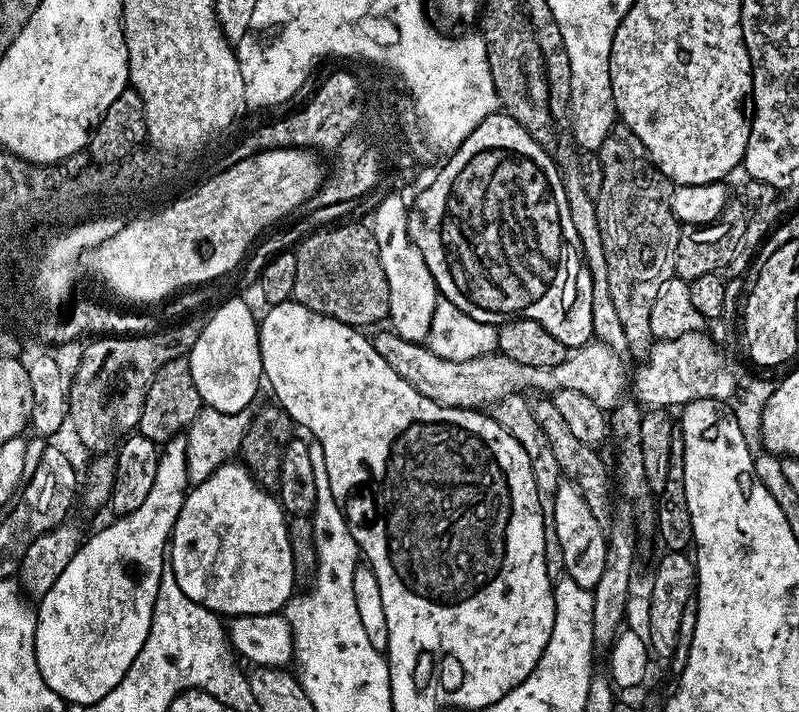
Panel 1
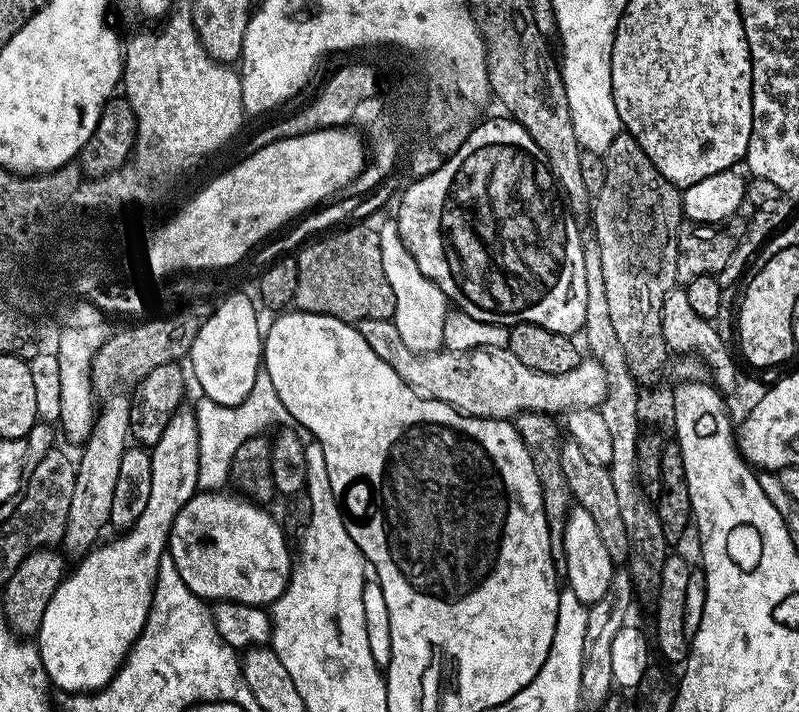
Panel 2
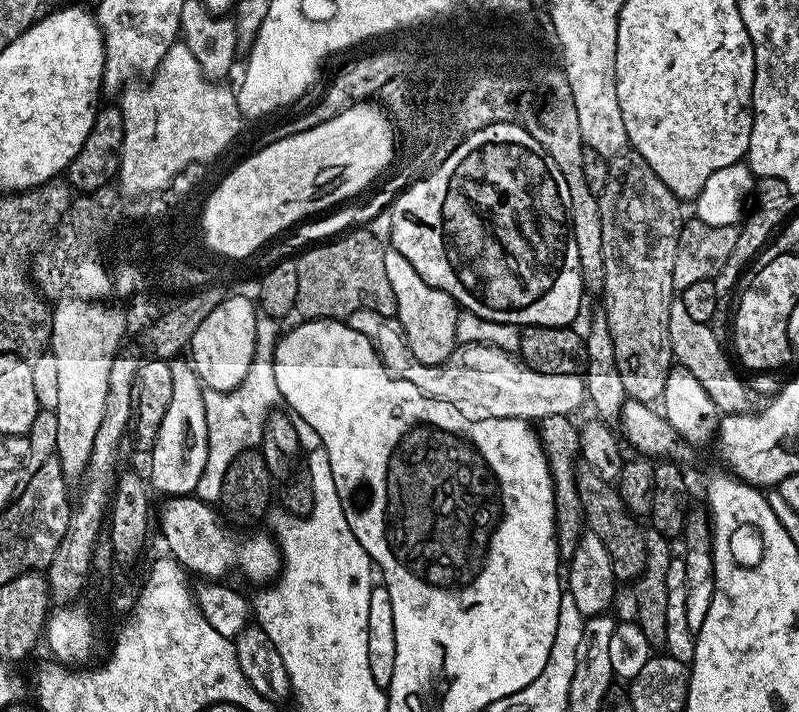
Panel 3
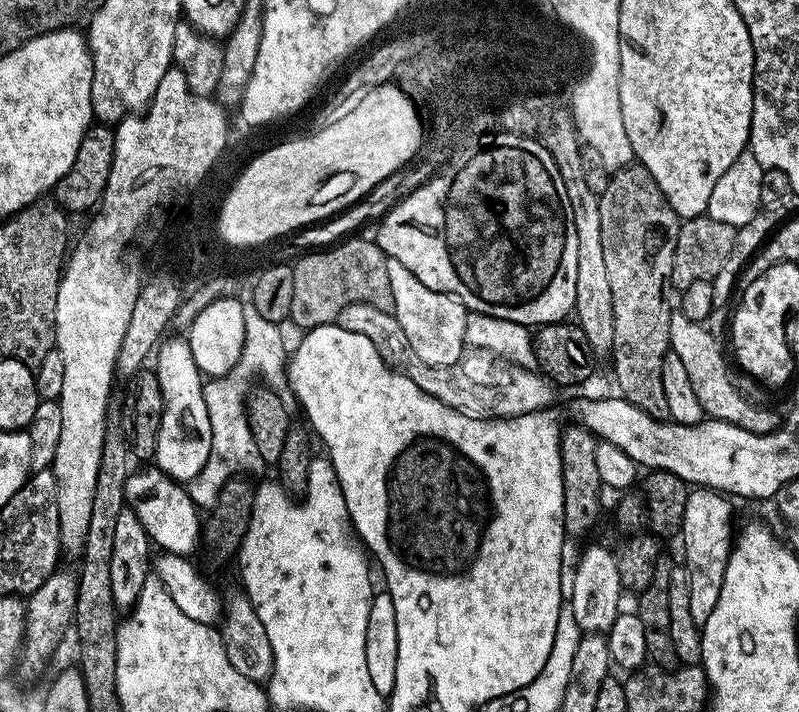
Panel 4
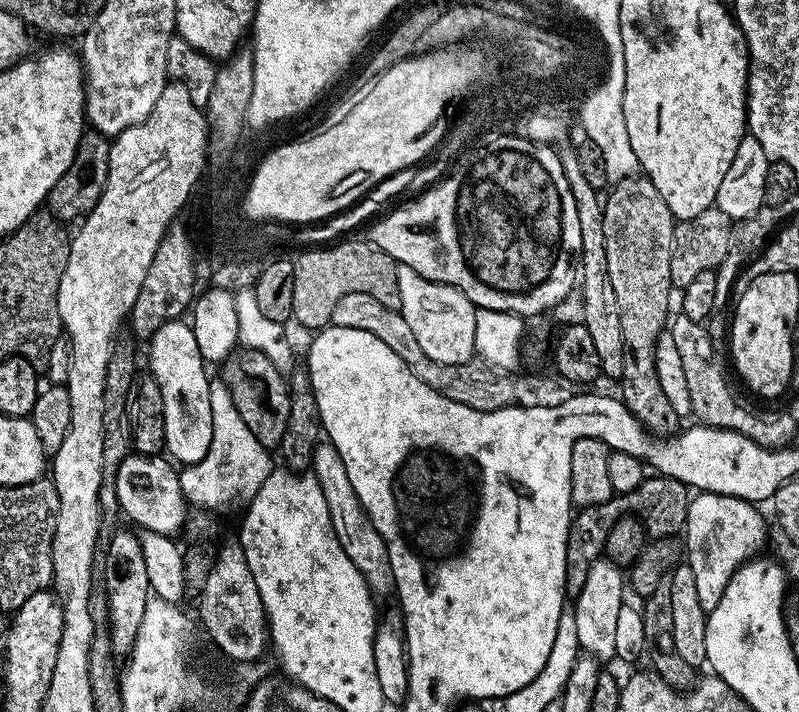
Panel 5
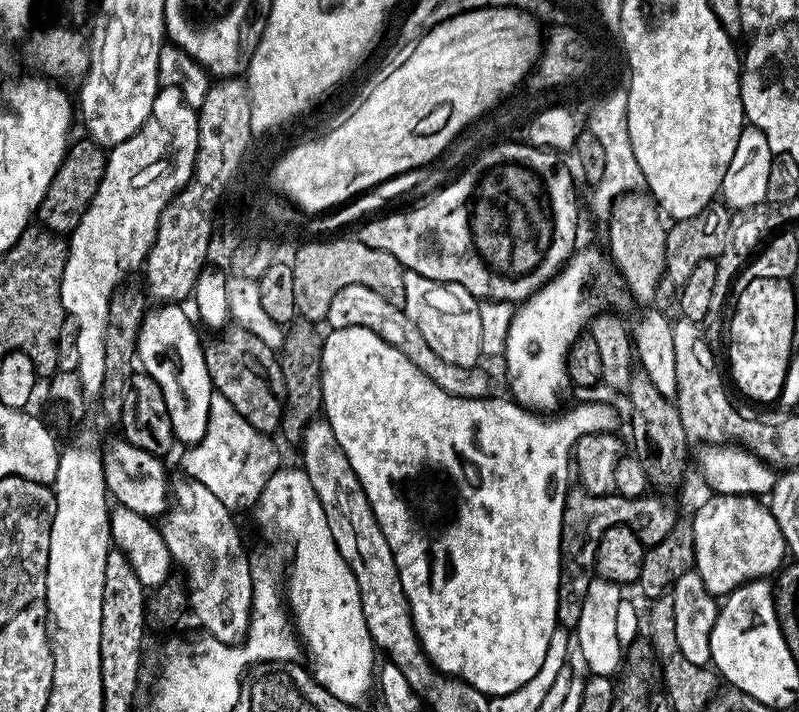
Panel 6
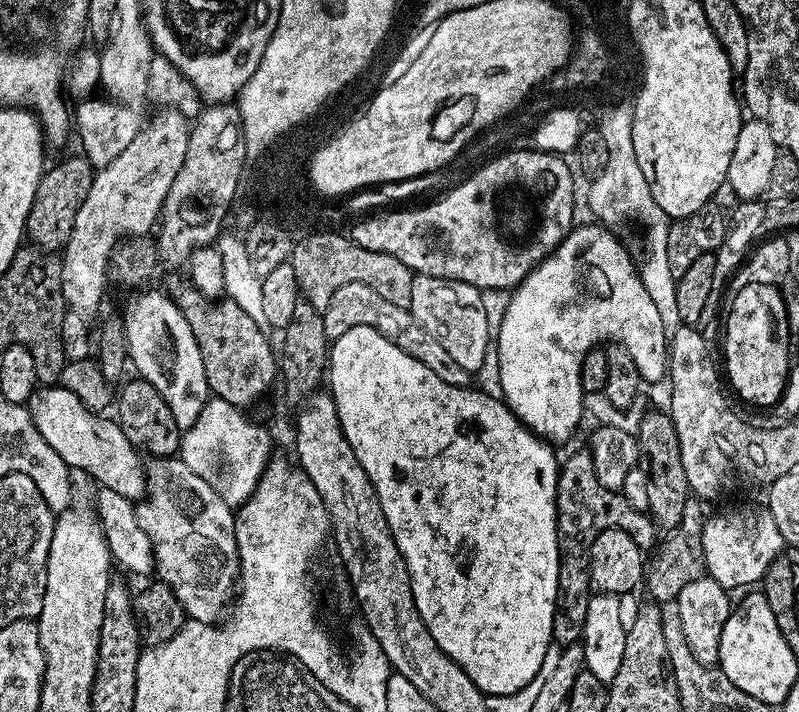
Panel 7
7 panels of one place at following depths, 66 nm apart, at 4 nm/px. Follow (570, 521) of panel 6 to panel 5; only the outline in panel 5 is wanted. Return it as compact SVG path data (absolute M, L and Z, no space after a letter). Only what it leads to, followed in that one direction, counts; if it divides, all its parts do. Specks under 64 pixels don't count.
M659 474L645 479L633 492L613 495L611 500L598 506L579 509L572 517L572 529L568 532L566 546L566 574L564 590L569 597L575 598L586 584L586 574L590 566L601 559L608 531L626 515L633 515L644 526L644 531L652 540L676 538L685 531L690 489L687 484L669 476Z

